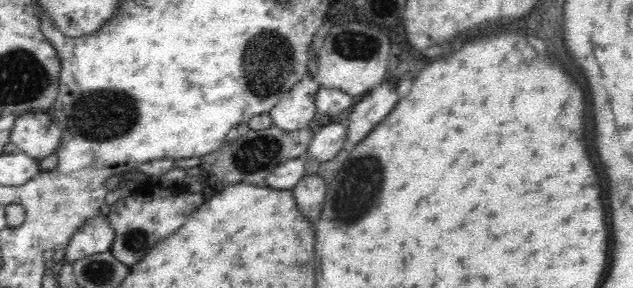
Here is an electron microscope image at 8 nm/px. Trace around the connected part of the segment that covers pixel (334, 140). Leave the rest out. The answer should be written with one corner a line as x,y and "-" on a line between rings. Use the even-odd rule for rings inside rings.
342,122
315,125
315,131
307,153
320,163
331,160
347,146
347,135
348,127

